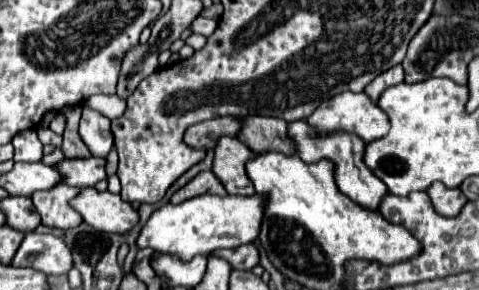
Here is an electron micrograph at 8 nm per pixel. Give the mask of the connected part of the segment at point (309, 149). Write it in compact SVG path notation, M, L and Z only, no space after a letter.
M295 120L295 122L289 122L289 138L295 142L297 156L303 162L319 162L321 158L331 158L335 162L335 182L343 194L347 194L351 200L371 210L379 208L383 196L387 194L387 186L383 186L383 182L379 182L379 178L375 178L375 174L367 170L367 164L363 162L363 150L367 144L357 134L331 132L325 136L321 134L315 136L313 126L309 126L305 120Z

